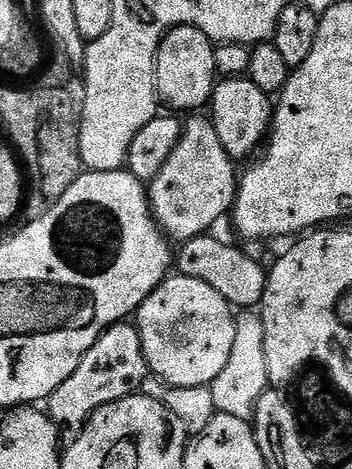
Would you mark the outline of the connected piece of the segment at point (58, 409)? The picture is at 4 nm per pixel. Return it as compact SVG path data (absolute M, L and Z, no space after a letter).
M128 321L112 326L79 360L79 368L47 400L47 413L53 419L57 429L66 443L71 443L85 431L89 417L109 402L123 400L128 394L136 394L150 377L151 371L145 353L143 340L139 336L136 325Z

